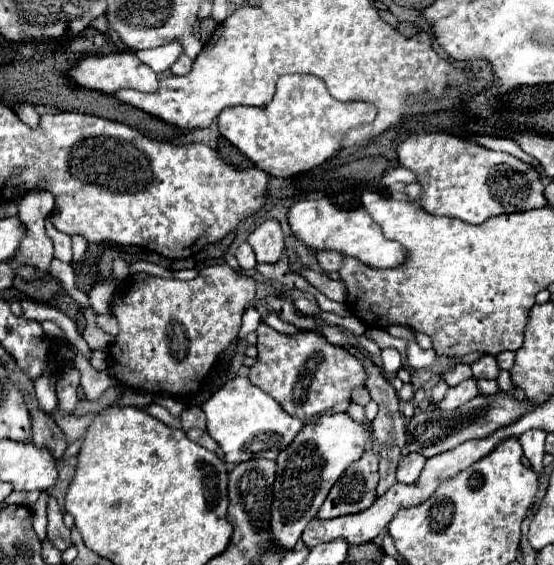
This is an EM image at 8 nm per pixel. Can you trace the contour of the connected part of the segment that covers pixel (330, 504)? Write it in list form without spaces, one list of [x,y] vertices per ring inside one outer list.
[[[368,448],[358,462],[350,464],[344,470],[336,486],[332,486],[328,498],[318,510],[318,518],[338,518],[366,510],[376,500],[376,484],[378,454]]]

